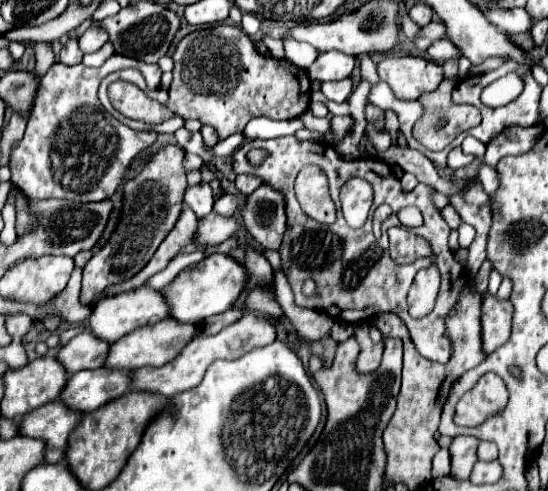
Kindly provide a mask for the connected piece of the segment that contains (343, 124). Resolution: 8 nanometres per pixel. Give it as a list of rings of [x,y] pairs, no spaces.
[[[333,117],[331,119],[331,127],[333,127],[333,131],[335,131],[335,135],[341,139],[349,129],[351,129],[351,117]]]

